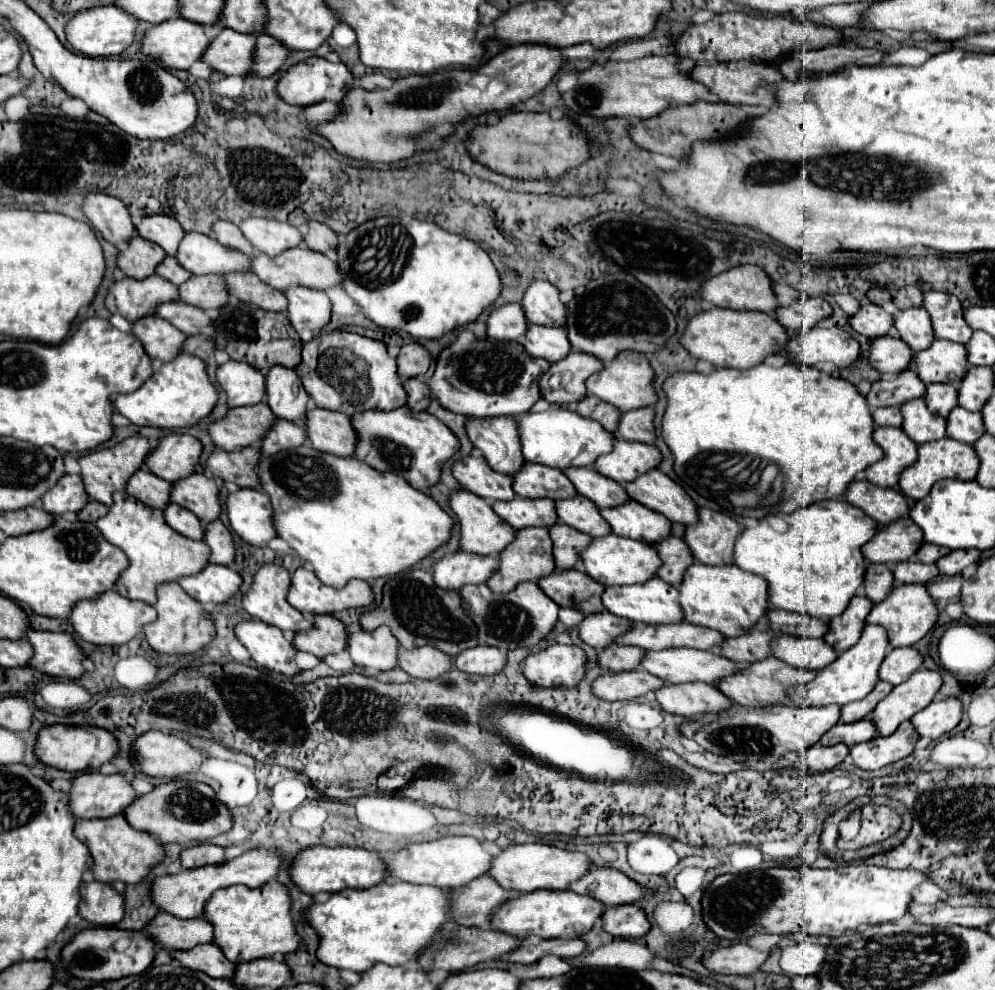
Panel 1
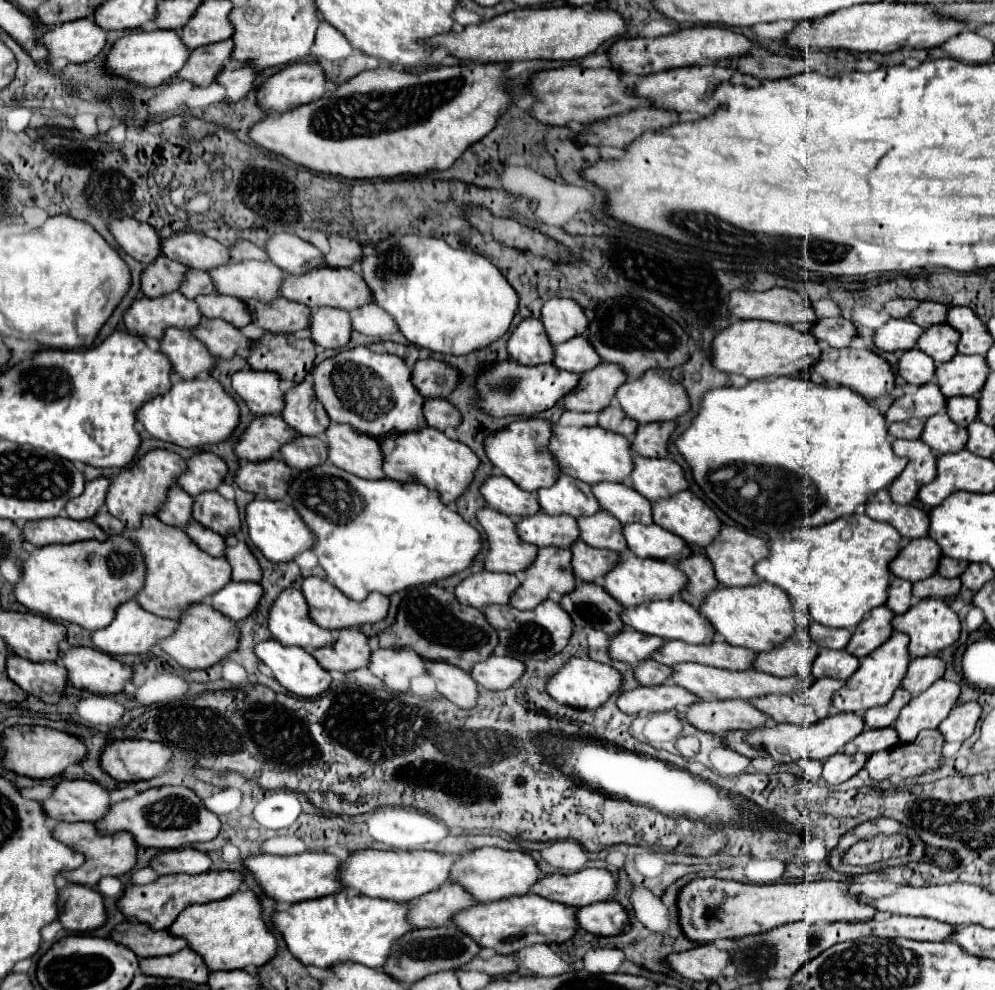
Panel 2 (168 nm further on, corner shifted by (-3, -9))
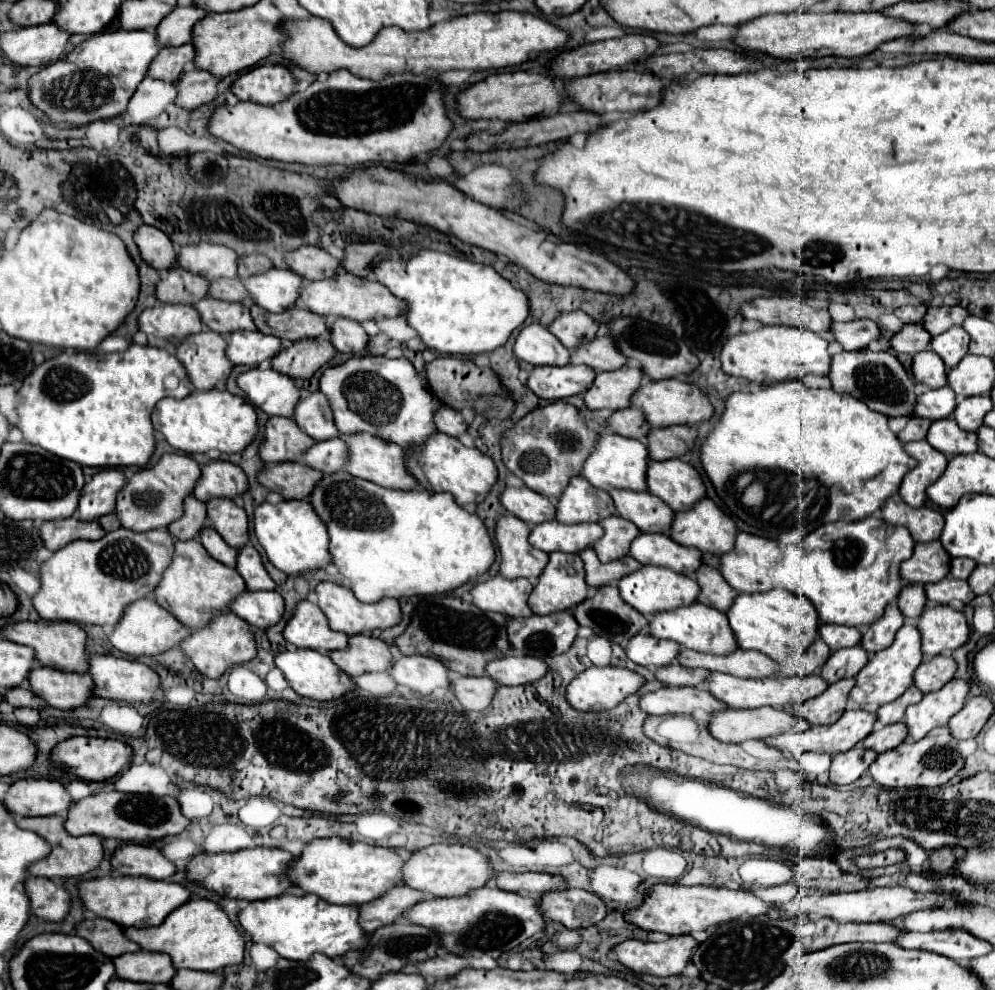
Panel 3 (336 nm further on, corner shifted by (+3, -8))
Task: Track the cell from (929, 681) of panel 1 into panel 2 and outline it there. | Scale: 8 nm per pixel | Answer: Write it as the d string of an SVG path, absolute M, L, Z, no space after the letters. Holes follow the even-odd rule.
M940 679L922 695L912 697L912 701L902 709L894 723L900 741L908 743L916 739L922 729L936 729L954 709L960 697L960 685Z

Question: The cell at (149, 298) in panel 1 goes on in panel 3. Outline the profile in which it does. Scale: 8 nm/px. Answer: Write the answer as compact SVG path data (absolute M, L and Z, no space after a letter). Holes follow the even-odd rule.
M162 304L154 308L146 308L138 318L138 328L148 336L148 346L162 348L164 344L178 344L190 334L196 334L202 330L200 314L192 304Z

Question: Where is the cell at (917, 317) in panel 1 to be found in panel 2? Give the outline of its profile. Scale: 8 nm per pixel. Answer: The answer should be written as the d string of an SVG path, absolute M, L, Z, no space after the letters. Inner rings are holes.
M934 325L918 339L918 349L930 355L936 363L944 363L956 355L958 341L960 333L954 327Z

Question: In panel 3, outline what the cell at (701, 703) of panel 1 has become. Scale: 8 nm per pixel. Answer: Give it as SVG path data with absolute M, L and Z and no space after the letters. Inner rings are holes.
M770 706L752 708L752 710L734 710L724 708L710 714L708 730L714 738L722 742L742 744L750 738L768 738L778 736L788 730L808 730L810 724L792 714L790 710L776 710Z

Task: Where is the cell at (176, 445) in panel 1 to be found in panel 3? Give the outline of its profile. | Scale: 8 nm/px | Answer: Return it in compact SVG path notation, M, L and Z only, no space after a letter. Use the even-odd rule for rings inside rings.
M212 460L202 466L202 474L194 486L194 496L202 502L206 498L234 498L248 488L246 474L240 466L226 460Z

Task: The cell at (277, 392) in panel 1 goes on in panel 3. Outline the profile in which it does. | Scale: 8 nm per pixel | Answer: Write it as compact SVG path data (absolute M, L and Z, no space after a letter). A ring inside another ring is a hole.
M320 390L308 394L296 404L294 422L314 440L328 440L338 436L334 418L330 414L330 406Z

